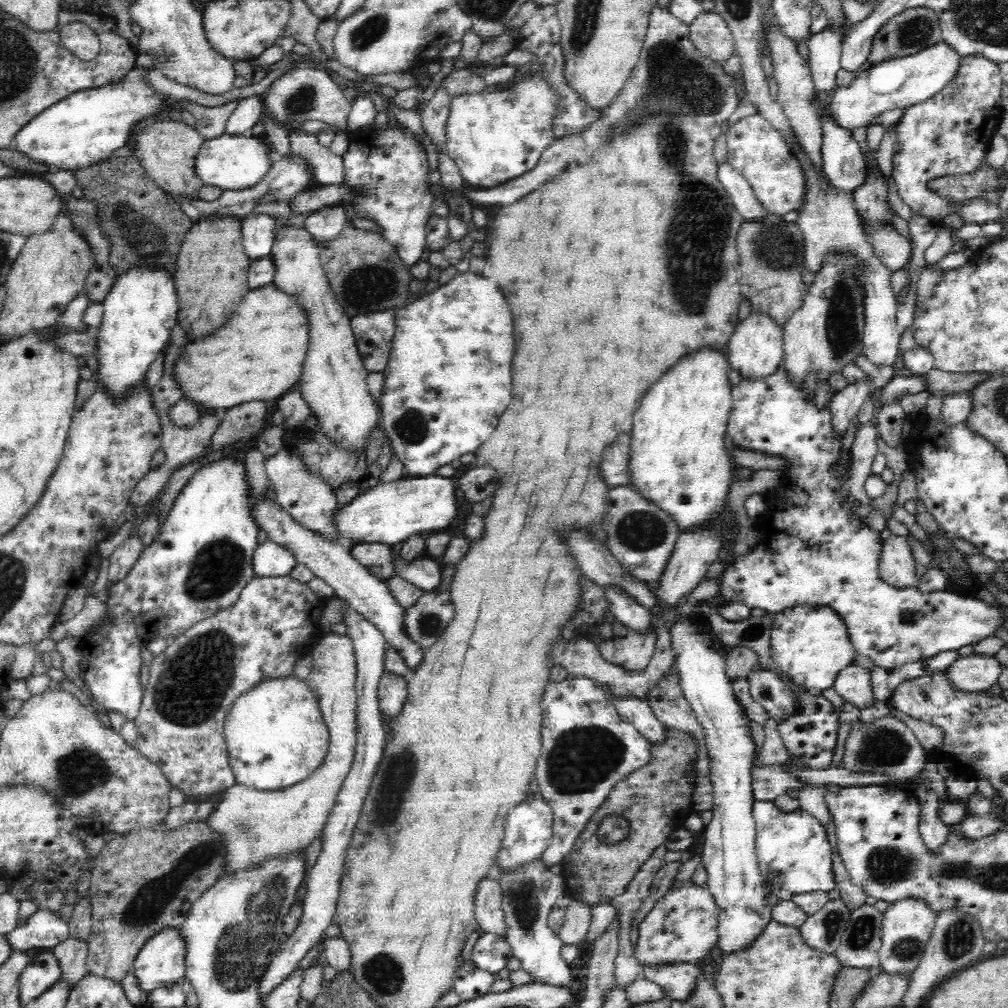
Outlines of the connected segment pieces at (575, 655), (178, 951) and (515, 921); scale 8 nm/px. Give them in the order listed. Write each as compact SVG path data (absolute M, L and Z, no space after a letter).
M660 626L657 630L658 641L655 644L653 657L649 665L638 672L626 671L620 665L610 664L596 646L596 643L590 639L577 639L575 641L564 642L561 638L554 642L554 648L551 648L551 660L555 664L564 667L569 676L586 677L590 680L600 683L605 690L614 697L634 696L647 703L650 689L657 687L657 684L674 670L674 653L672 652L672 643L670 643L670 633L668 627Z
M176 929L152 935L142 946L133 964L140 990L148 996L160 987L177 984L184 976L184 940Z
M542 858L533 860L515 871L500 871L500 887L504 896L501 900L505 916L507 932L505 939L512 949L513 957L520 961L520 969L532 976L534 983L558 985L570 988L576 983L572 967L560 952L563 946L557 934L550 929L549 915L556 900L565 895L565 878L545 868Z

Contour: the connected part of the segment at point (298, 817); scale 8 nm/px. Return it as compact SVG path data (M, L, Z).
M330 632L320 635L310 652L311 672L306 684L312 690L328 729L328 750L322 764L303 782L279 790L258 791L236 784L218 796L209 826L218 833L225 846L225 866L217 880L227 873L256 868L268 860L304 853L312 842L320 839L336 798L348 776L355 757L357 742L355 648L347 635Z

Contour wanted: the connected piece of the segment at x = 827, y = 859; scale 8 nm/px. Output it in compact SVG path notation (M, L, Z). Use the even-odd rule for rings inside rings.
M756 801L752 806L753 820L755 821L755 852L758 862L758 867L760 869L760 874L768 882L772 882L774 888L784 888L788 892L792 892L793 895L802 895L804 893L812 893L814 891L826 891L831 895L834 895L834 892L837 893L836 884L834 884L834 874L832 874L832 852L827 836L827 830L825 830L808 812L798 809L794 812L780 812L773 802L769 801Z

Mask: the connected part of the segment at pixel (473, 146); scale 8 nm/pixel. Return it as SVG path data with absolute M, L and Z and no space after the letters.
M514 67L514 74L506 82L484 84L482 92L464 92L450 97L448 120L446 120L446 155L454 161L465 184L472 189L489 189L500 186L509 180L518 178L524 170L532 170L540 160L542 152L555 140L553 120L562 107L559 94L541 78L539 72L522 77L519 67Z

